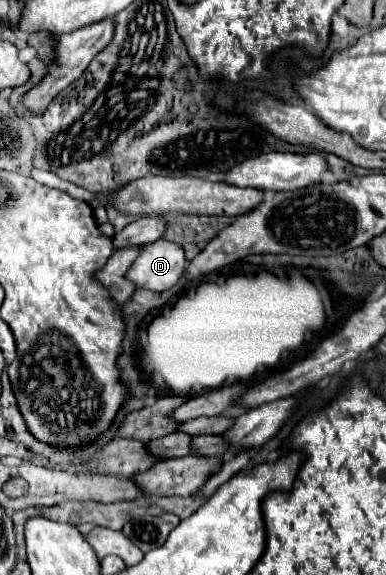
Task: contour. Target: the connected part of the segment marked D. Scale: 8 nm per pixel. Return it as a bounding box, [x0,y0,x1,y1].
[127,239,185,291]

